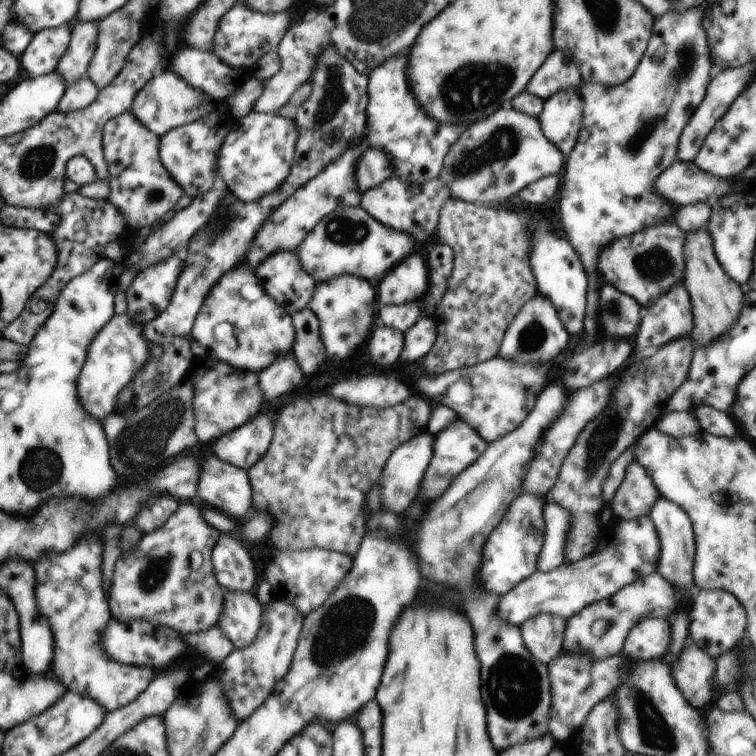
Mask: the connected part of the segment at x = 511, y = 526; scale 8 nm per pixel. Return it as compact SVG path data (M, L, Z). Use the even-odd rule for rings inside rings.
M526 493L512 502L510 510L504 516L504 522L500 524L500 528L496 528L496 532L492 532L484 546L484 568L480 568L480 582L484 584L484 588L496 594L506 594L524 578L536 572L536 560L540 556L544 540L545 520L542 512L546 502L547 498L542 495L532 496Z

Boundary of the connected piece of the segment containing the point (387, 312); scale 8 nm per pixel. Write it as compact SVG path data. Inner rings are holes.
M420 302L404 303L403 305L378 305L377 321L387 327L405 333L423 314Z

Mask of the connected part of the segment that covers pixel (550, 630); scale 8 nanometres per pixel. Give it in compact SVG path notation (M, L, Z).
M544 613L534 616L532 620L526 620L520 630L530 654L547 665L561 652L564 626L564 618Z

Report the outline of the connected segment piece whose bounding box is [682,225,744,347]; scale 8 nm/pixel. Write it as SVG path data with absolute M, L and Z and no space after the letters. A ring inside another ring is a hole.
M707 225L685 236L685 277L682 284L693 306L693 327L689 332L695 346L706 346L725 335L739 319L743 296L740 284L724 272L716 258Z

